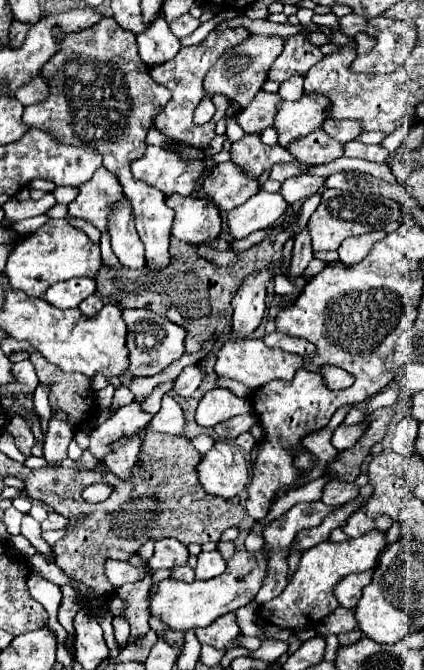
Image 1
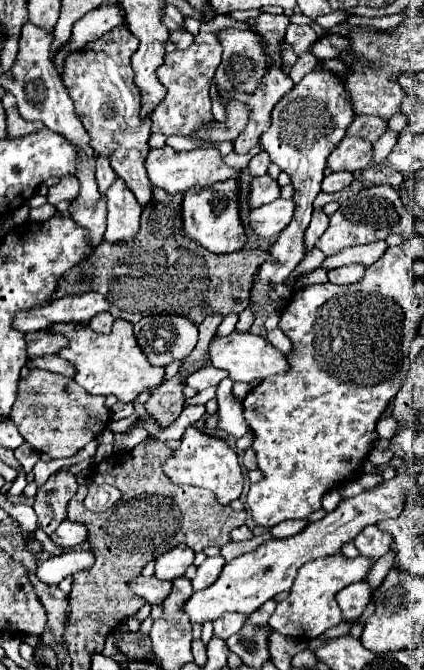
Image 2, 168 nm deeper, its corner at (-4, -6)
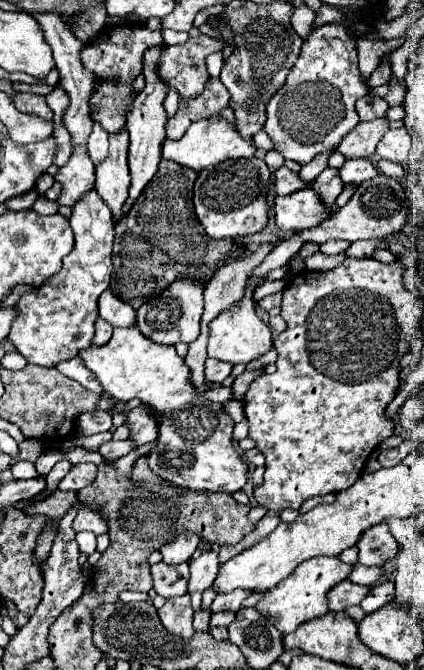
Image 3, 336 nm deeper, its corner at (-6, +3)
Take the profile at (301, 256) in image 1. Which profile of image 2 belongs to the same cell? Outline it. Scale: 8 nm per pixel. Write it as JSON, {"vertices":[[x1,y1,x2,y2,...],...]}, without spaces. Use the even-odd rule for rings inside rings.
{"vertices":[[319,208,319,210,313,210,313,218,311,218,311,224,305,232,305,248,311,250,315,246,315,242,319,240,319,236,327,230,329,226,329,216]]}

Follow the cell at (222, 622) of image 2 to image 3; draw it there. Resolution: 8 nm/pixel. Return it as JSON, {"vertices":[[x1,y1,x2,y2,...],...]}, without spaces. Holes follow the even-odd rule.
{"vertices":[[235,589,231,593,225,593,225,595,217,595,213,605,211,605,211,611,213,613,219,613,219,611,233,611,237,613,241,609,241,603,247,599,249,591,245,589]]}

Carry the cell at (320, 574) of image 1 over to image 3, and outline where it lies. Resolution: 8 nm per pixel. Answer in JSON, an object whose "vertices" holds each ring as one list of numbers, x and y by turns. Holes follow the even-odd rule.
{"vertices":[[315,557,303,561,285,581,281,581,275,589,267,591,265,599,257,603,255,607,285,635,293,633,301,623,311,621,319,615,329,613,327,605,327,593,331,587,335,587,339,581,347,579,353,571,353,565,343,563,339,557],[341,575,341,577,339,577]]}

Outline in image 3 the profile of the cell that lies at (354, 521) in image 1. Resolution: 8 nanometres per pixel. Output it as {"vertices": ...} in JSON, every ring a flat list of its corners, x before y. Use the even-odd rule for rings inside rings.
{"vertices":[[385,523,367,529,359,537,357,547,359,547,359,563,363,565,383,565,385,561,393,559,399,549,395,537,389,533,389,527]]}

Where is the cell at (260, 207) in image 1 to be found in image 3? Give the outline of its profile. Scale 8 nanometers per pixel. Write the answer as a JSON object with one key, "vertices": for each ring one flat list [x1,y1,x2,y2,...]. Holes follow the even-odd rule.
{"vertices":[[303,189,285,197,275,197,275,225,281,231,303,231,317,227,329,217,319,195,313,189]]}

